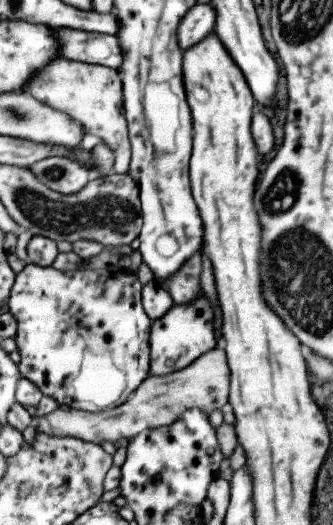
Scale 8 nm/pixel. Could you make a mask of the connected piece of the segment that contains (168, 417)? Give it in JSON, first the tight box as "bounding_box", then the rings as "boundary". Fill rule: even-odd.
{"bounding_box":[34,348,230,445],"boundary":[[[213,348],[201,354],[181,370],[169,372],[163,376],[147,375],[141,384],[127,396],[127,400],[115,408],[90,413],[58,406],[57,410],[34,418],[34,430],[45,436],[71,436],[96,445],[101,442],[130,441],[141,431],[169,426],[174,420],[181,418],[185,410],[197,408],[205,414],[210,414],[226,407],[229,379],[230,372],[223,350]]]}

